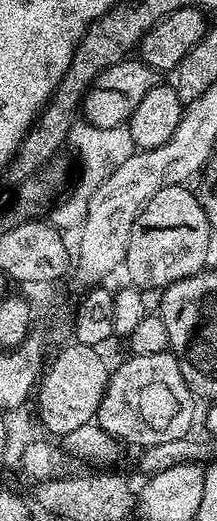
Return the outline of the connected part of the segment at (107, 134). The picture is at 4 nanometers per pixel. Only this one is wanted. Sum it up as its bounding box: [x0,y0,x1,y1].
[49,120,137,232]

